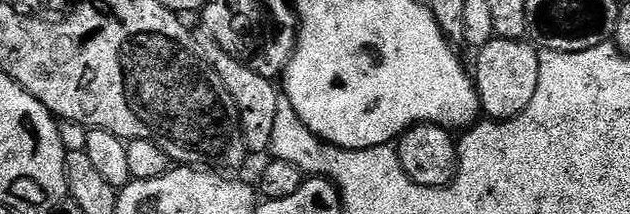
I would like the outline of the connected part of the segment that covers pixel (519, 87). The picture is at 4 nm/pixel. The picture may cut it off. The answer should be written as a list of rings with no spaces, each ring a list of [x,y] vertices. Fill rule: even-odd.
[[[495,37],[487,45],[479,48],[476,55],[475,86],[482,112],[493,121],[519,117],[519,113],[523,113],[523,109],[531,105],[531,97],[535,97],[535,89],[539,89],[541,56],[538,48],[525,39]]]

